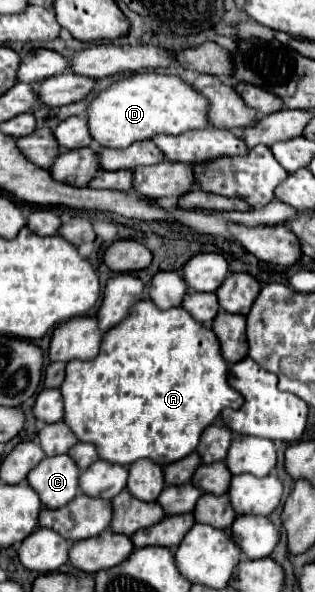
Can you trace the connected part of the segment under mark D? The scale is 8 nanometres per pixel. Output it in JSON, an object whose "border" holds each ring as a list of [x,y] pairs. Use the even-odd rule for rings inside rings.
{"border":[[[132,73],[114,81],[108,89],[100,91],[86,109],[88,129],[94,141],[102,147],[124,149],[134,141],[152,139],[158,133],[180,135],[190,129],[206,127],[208,101],[196,93],[184,79],[162,73]]]}

